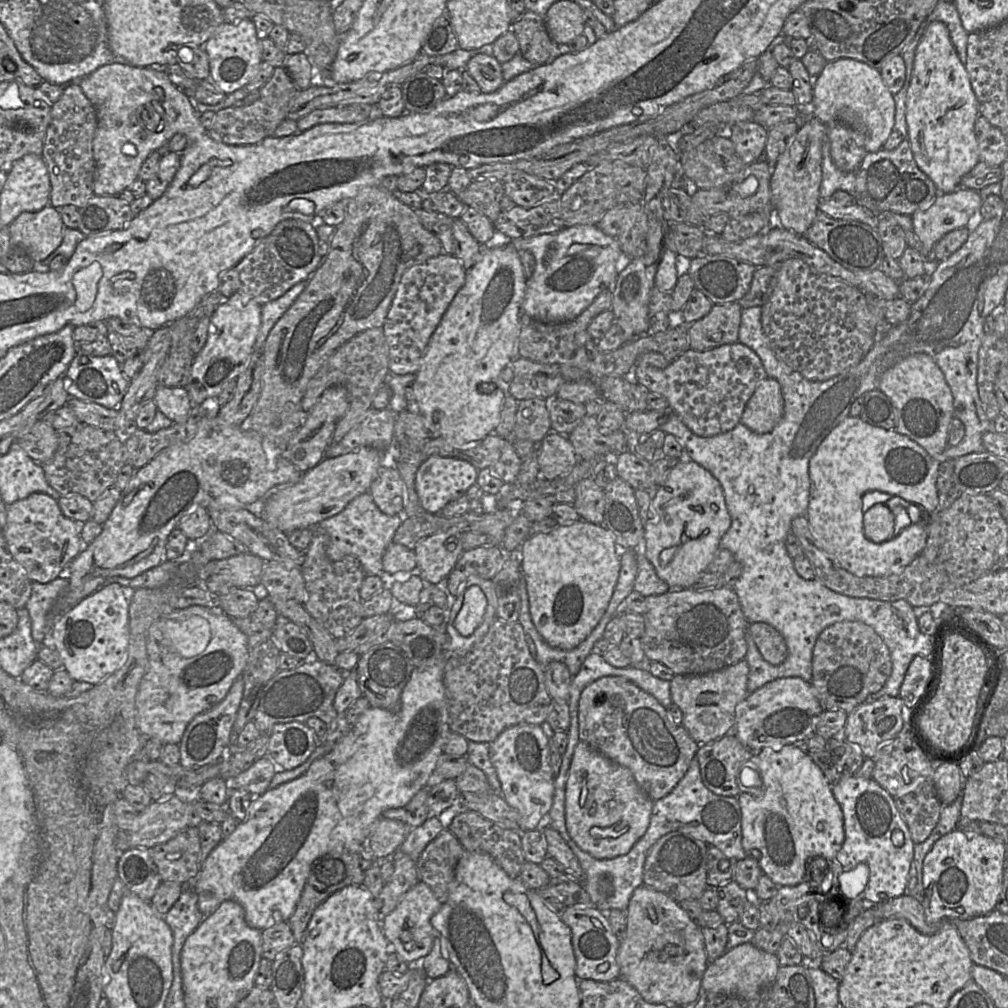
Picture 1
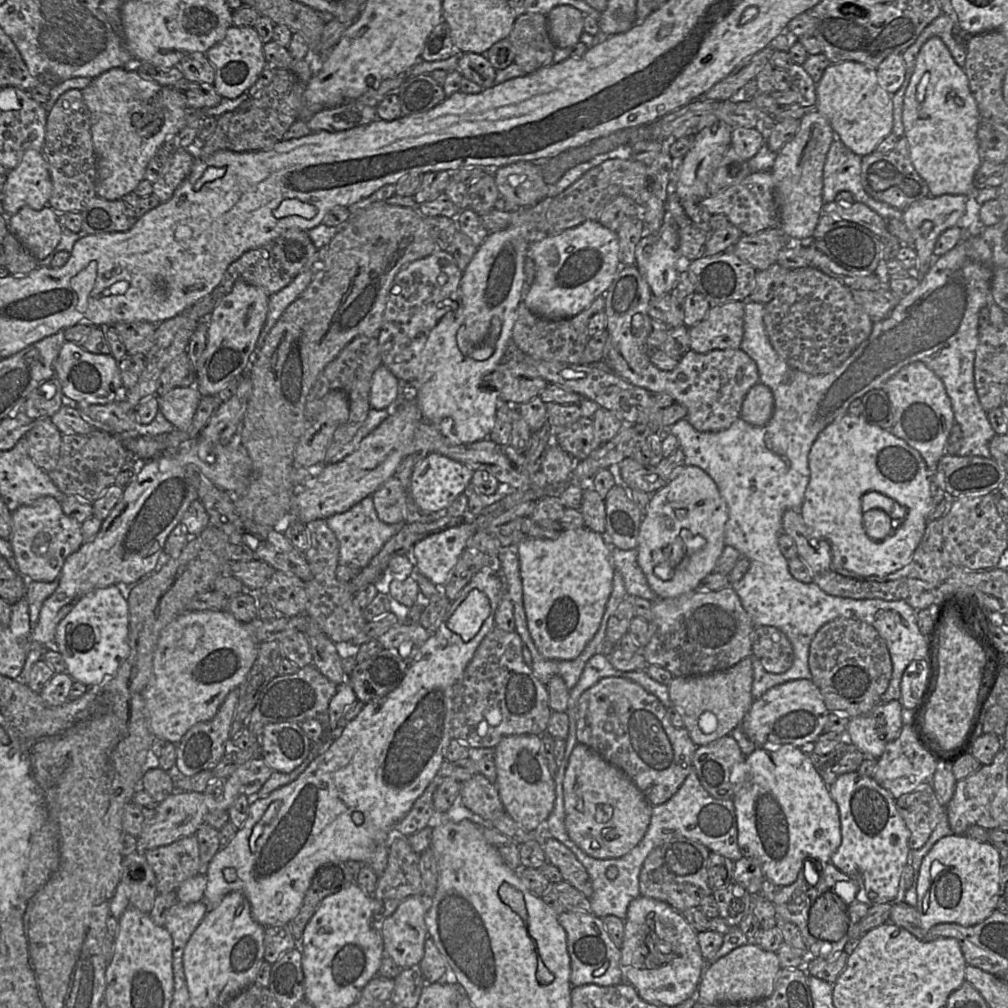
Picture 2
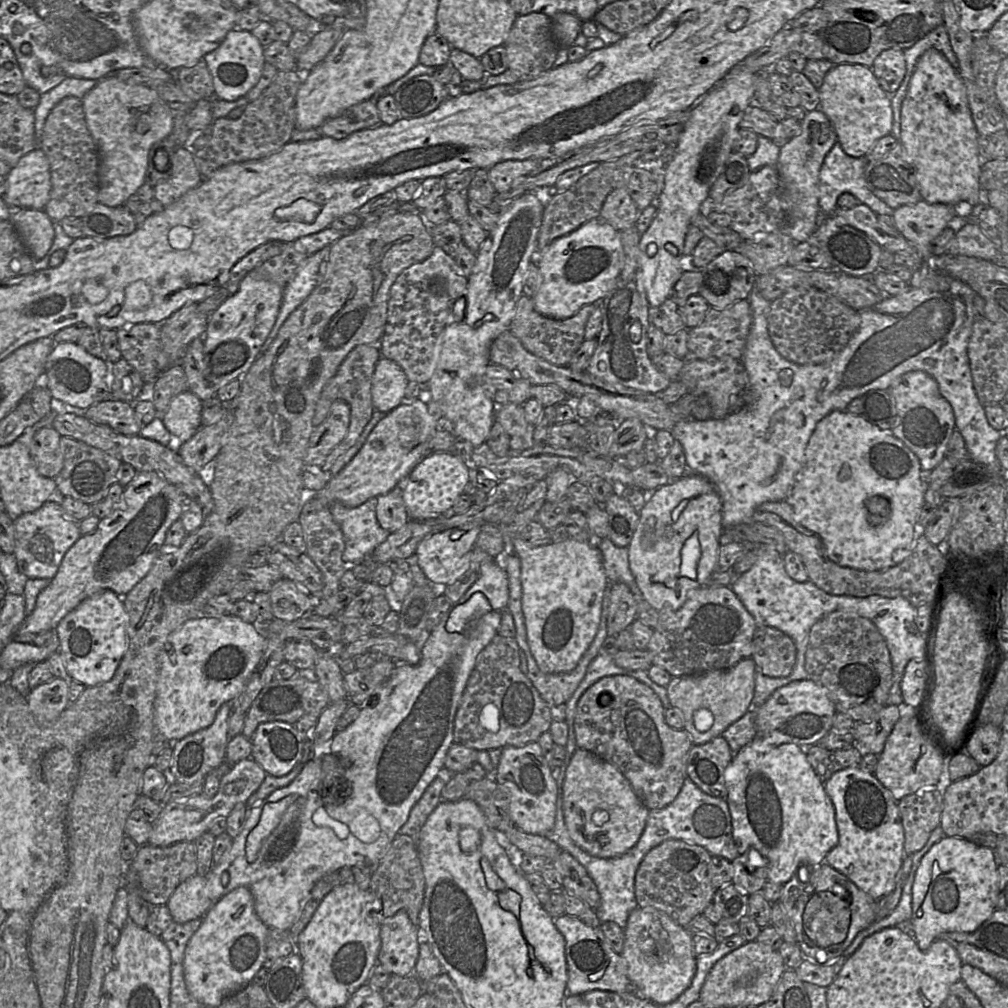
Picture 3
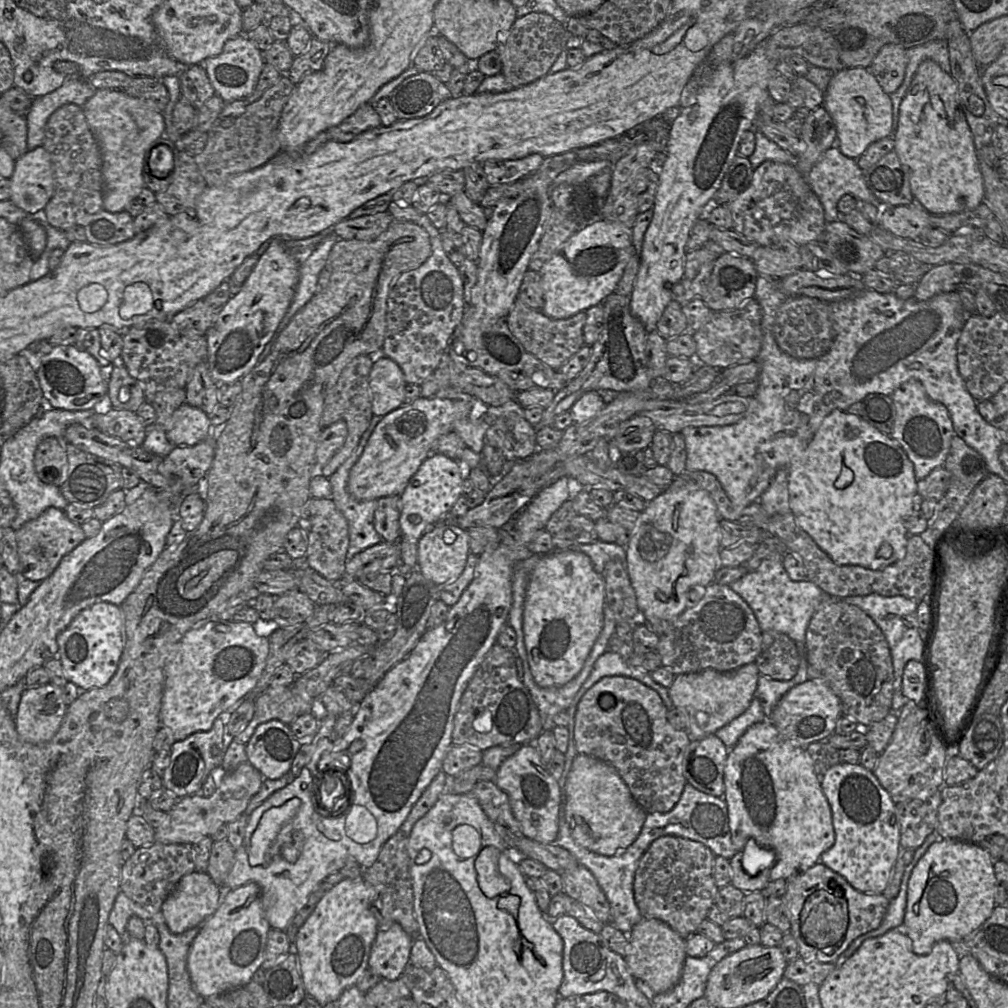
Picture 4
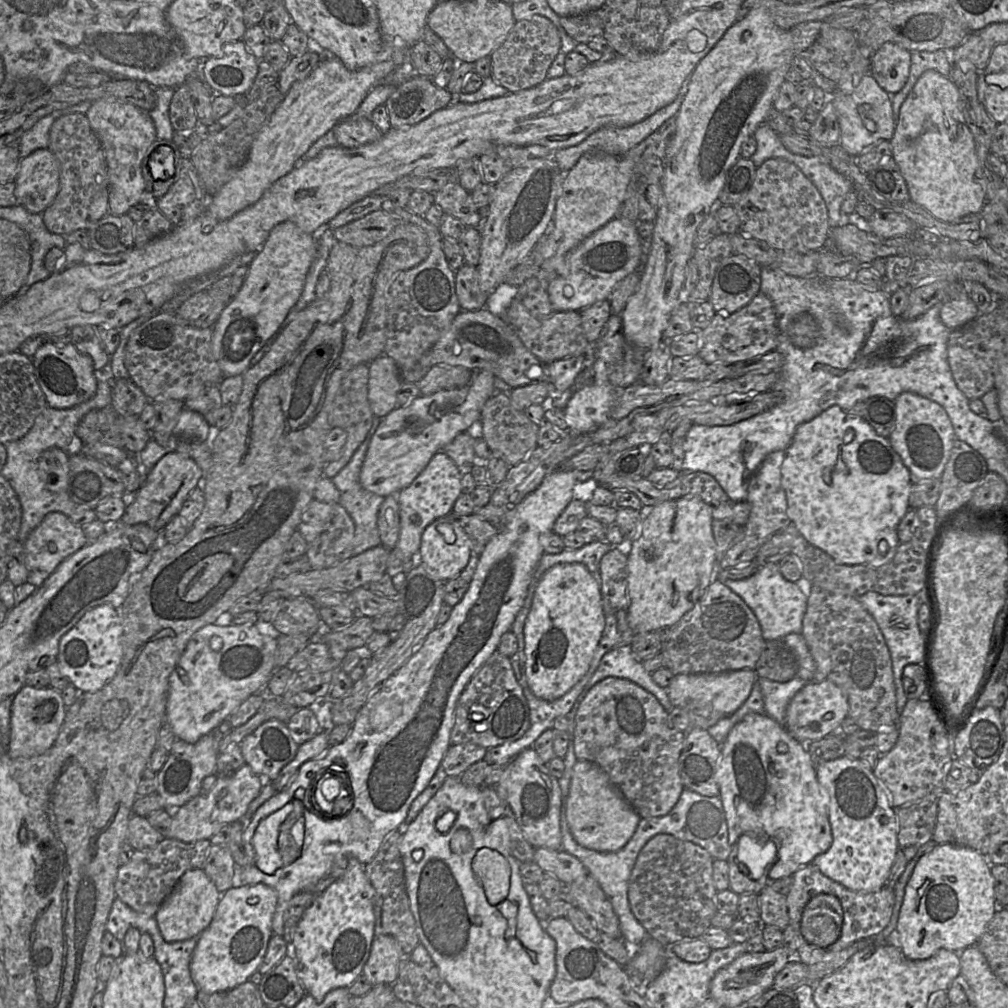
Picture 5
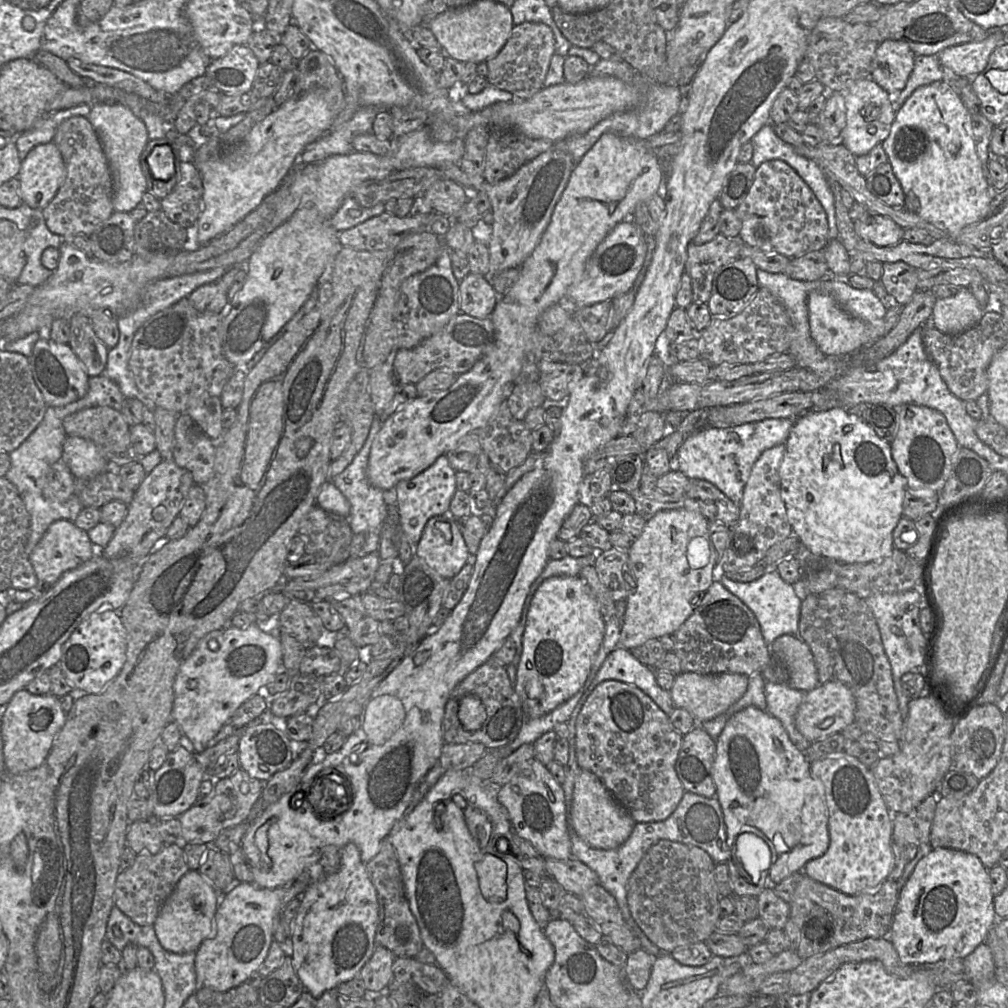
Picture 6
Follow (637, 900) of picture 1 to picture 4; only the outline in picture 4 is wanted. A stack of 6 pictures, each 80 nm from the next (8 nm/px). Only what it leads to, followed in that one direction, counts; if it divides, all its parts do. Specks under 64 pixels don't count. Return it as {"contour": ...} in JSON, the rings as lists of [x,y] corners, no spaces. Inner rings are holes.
{"contour":[[[645,917],[633,926],[627,936],[628,949],[624,958],[632,976],[644,981],[655,994],[670,990],[682,974],[687,957],[685,939],[663,921]]]}

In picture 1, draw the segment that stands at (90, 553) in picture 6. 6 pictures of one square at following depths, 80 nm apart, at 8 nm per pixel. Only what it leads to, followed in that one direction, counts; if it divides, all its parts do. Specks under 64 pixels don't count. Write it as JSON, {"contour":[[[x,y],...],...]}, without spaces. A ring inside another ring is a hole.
{"contour":[[[41,492],[7,505],[2,532],[6,549],[24,567],[32,582],[48,583],[65,574],[71,561],[84,547],[80,525],[62,513],[57,500]]]}

